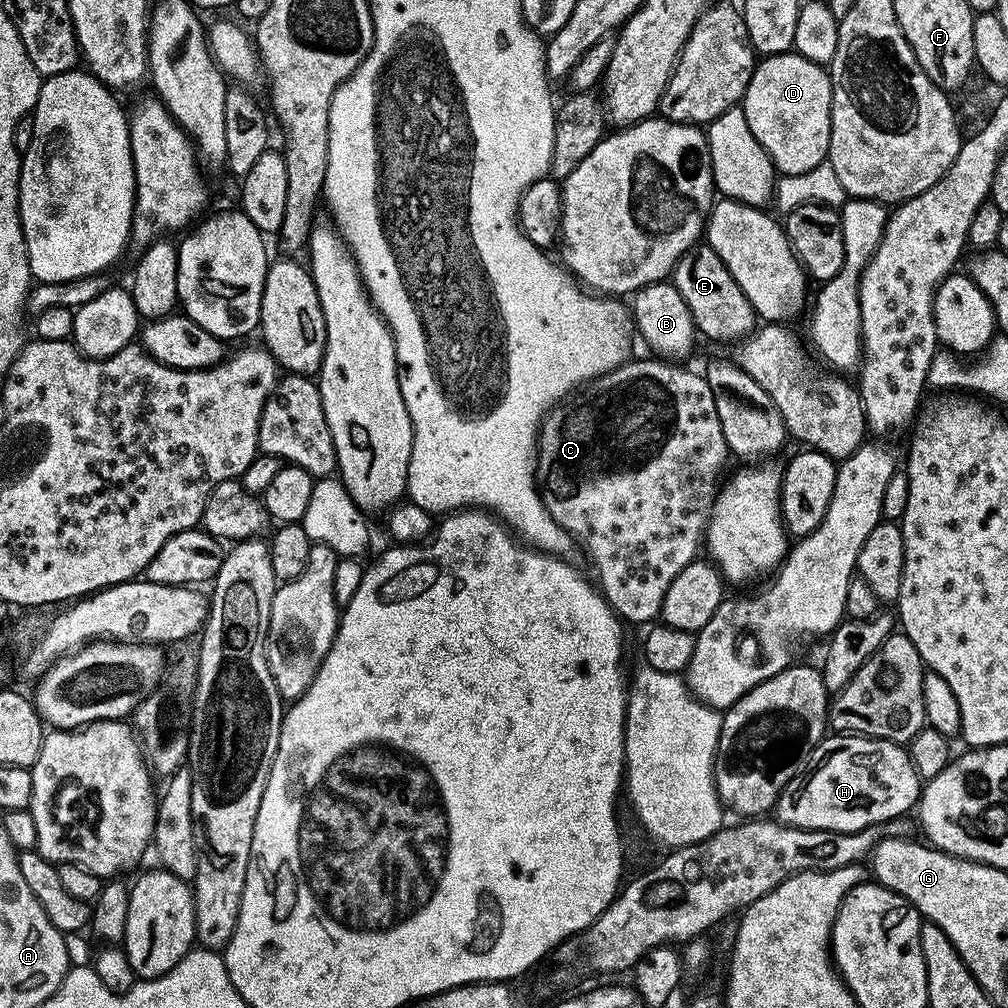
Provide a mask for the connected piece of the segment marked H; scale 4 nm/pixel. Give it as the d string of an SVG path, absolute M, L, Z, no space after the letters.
M828 734L812 752L804 771L780 792L774 816L781 824L791 828L857 832L863 828L882 826L887 820L907 817L908 811L917 807L921 787L922 777L914 766L911 751L905 745L889 740L875 740L869 736Z

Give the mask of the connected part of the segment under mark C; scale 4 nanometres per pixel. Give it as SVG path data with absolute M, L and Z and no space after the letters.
M660 358L652 360L629 359L619 364L614 370L596 376L586 384L581 384L575 392L568 393L560 403L556 404L544 415L538 429L538 447L534 461L534 472L538 477L538 487L544 497L546 510L560 523L577 541L584 543L590 559L596 563L596 570L600 574L599 587L602 595L611 606L613 612L621 621L648 626L659 617L662 602L666 598L666 590L670 590L670 582L692 560L697 559L699 548L701 551L708 521L712 518L718 502L720 481L718 478L724 468L730 451L724 440L722 426L714 403L714 394L701 373L686 370L683 365L665 362Z

